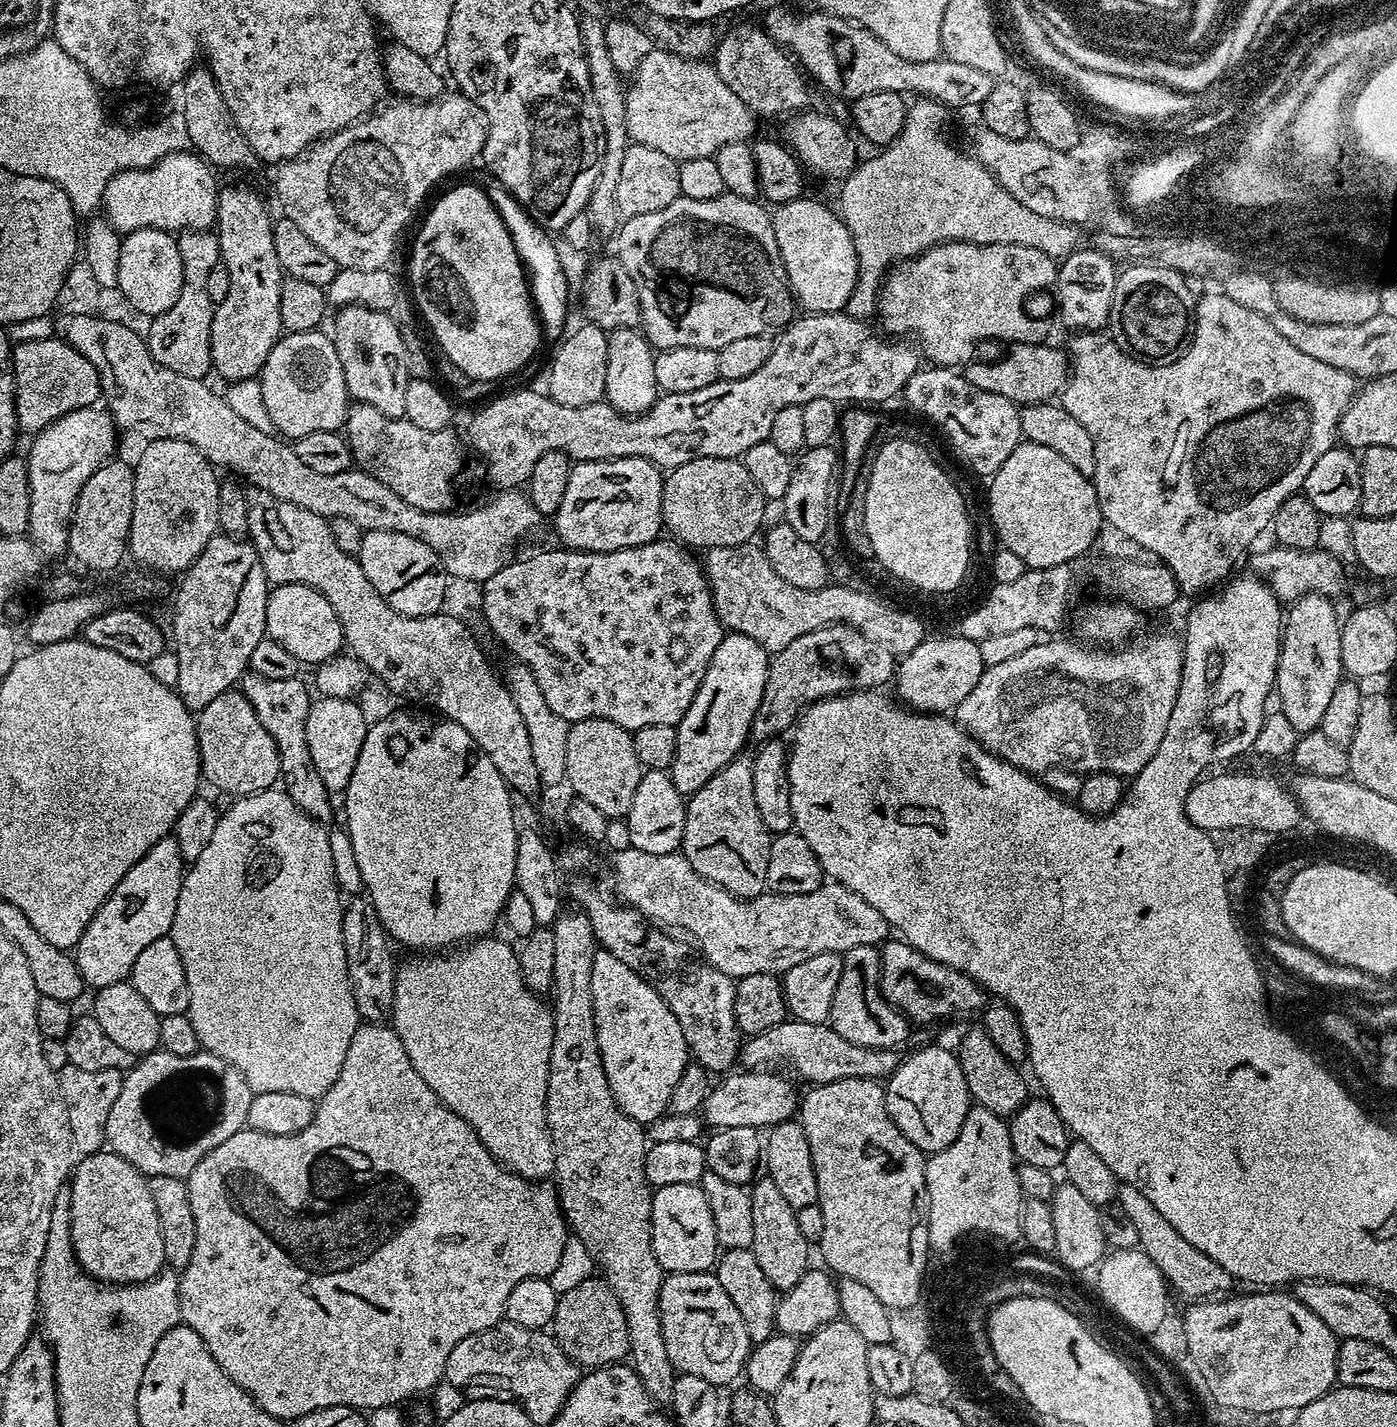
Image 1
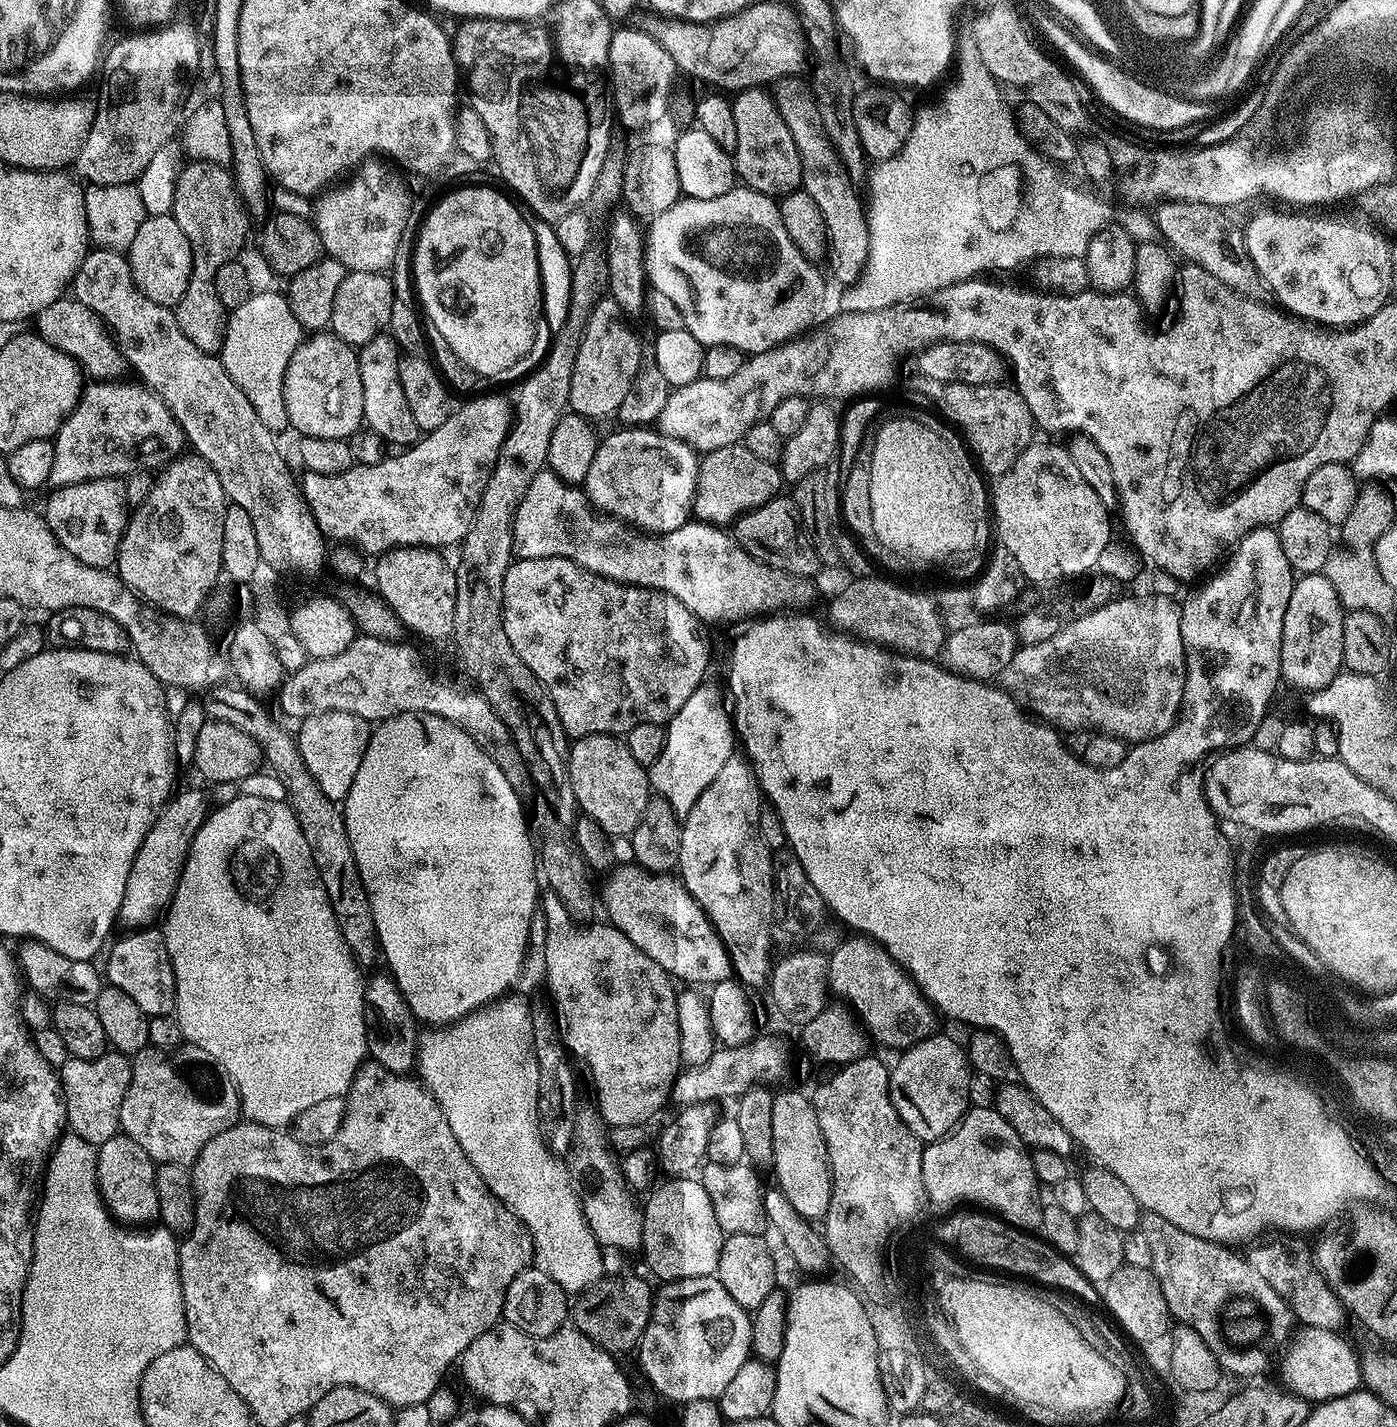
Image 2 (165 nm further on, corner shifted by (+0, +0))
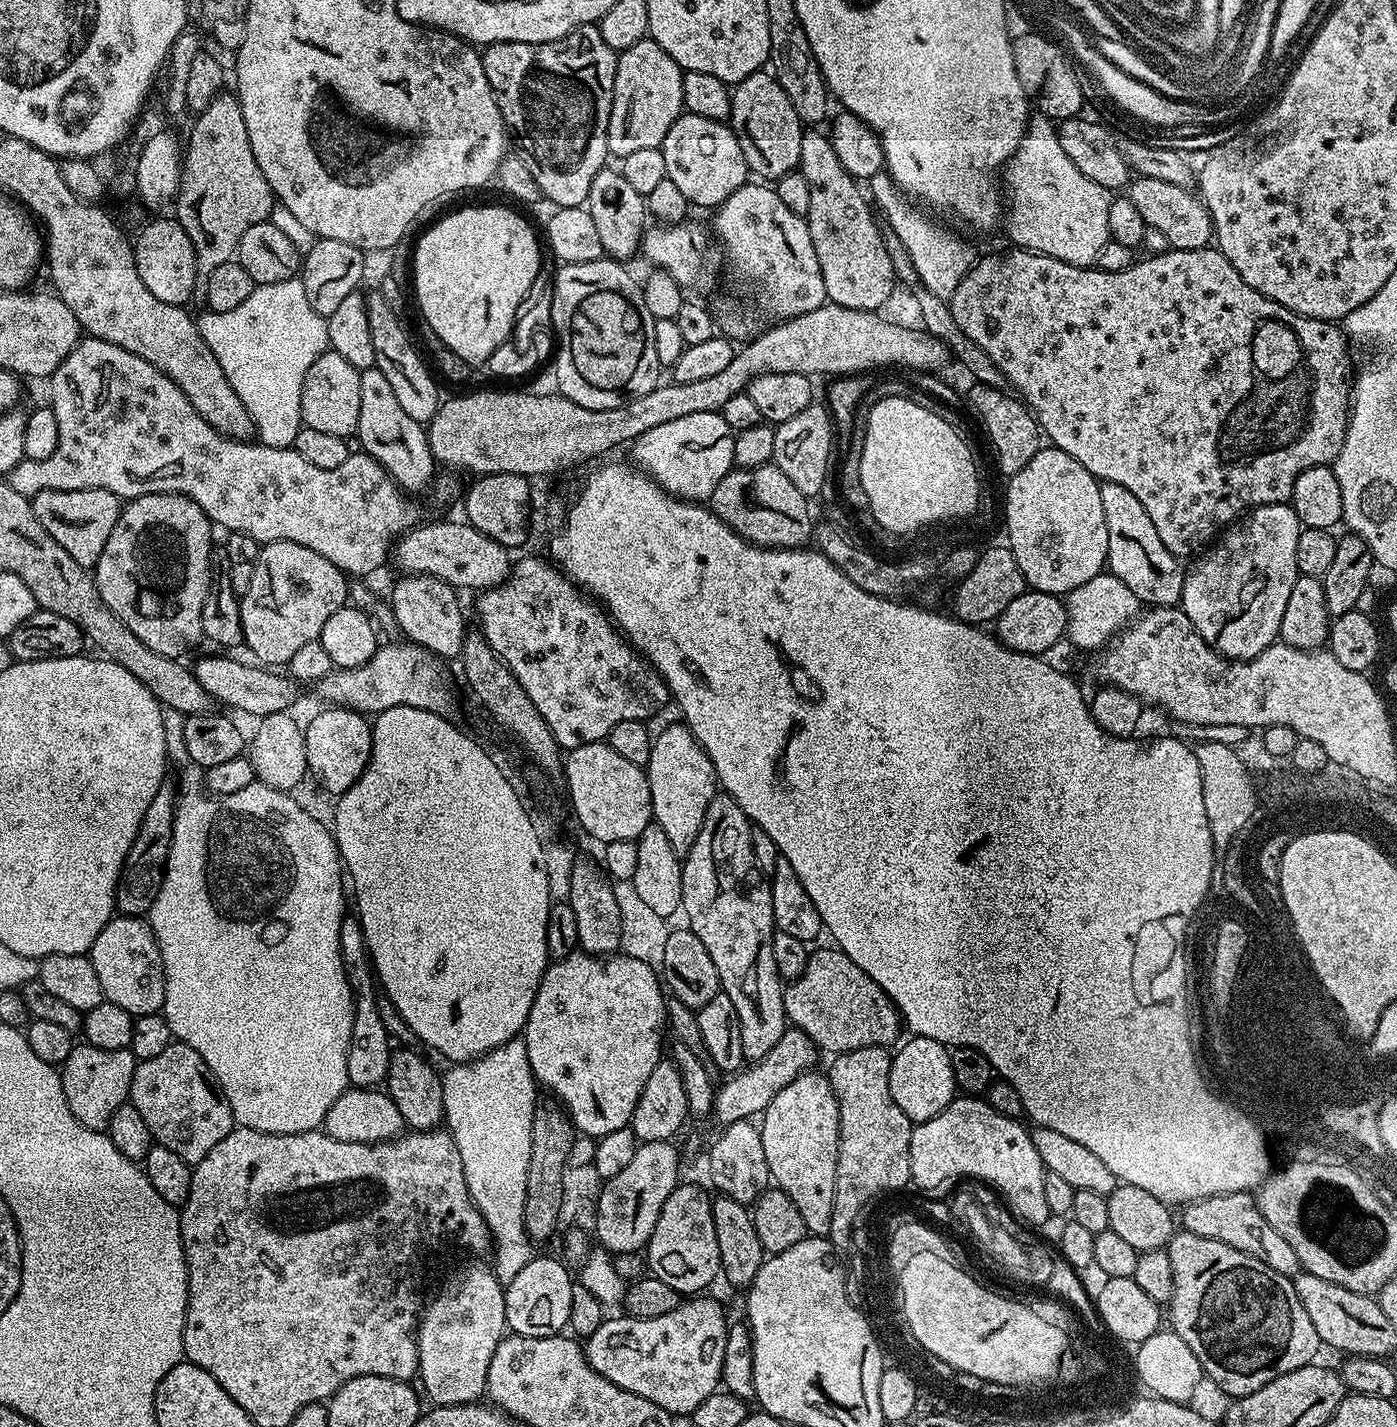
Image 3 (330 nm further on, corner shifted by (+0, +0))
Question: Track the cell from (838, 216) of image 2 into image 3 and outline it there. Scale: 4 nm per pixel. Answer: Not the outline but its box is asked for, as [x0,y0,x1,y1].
[798,131,898,312]

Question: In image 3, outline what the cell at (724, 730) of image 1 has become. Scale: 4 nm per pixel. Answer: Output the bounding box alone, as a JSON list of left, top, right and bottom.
[646,722,718,858]

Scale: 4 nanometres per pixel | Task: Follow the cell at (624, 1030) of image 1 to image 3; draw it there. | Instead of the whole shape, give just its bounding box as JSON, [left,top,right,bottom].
[522,954,665,1138]

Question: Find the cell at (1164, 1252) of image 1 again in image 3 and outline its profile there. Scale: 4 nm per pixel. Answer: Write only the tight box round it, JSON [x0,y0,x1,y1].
[1166,1231,1322,1398]

